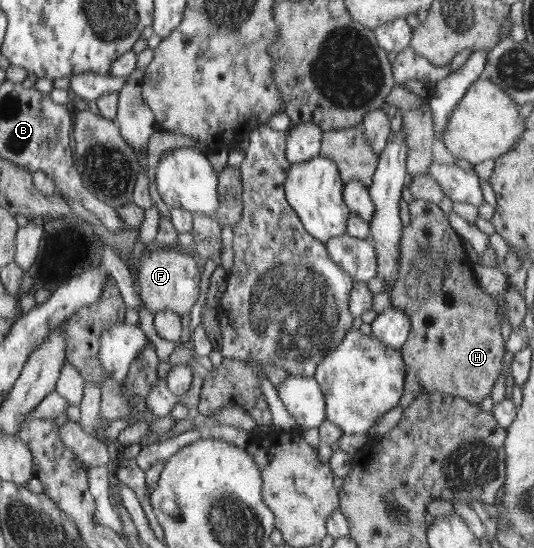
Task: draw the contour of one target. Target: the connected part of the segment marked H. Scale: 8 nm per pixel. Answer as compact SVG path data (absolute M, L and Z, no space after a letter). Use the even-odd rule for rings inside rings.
M415 199L409 203L410 223L404 226L399 241L398 274L390 290L390 302L402 309L410 320L410 333L405 344L400 348L406 366L405 390L400 398L400 406L404 409L413 399L423 392L441 391L454 397L464 398L472 403L481 404L493 390L493 384L503 373L503 356L506 352L506 336L502 334L501 324L497 317L496 301L477 283L472 270L476 263L465 242L459 239L443 213L443 209L430 200ZM443 296L459 296L467 302L461 304L461 318L447 320L449 328L455 326L455 336L439 336L439 306Z

